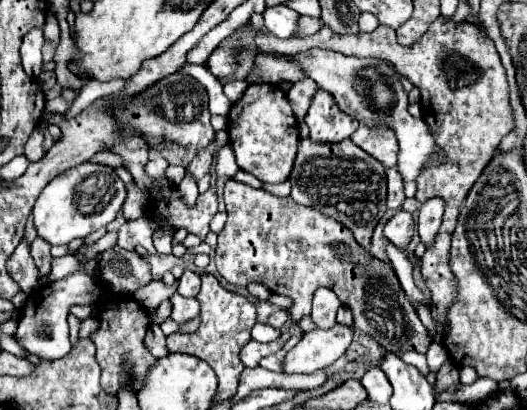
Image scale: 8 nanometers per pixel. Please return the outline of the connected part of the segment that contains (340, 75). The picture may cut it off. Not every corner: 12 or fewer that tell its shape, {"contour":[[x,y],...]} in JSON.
{"contour":[[332,50],[296,54],[364,126],[394,130],[404,193],[446,160],[394,70]]}

